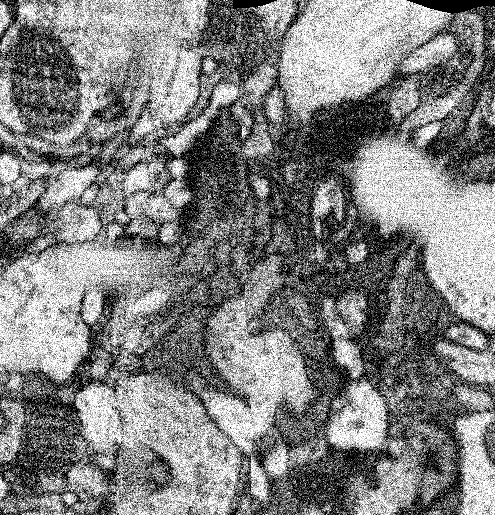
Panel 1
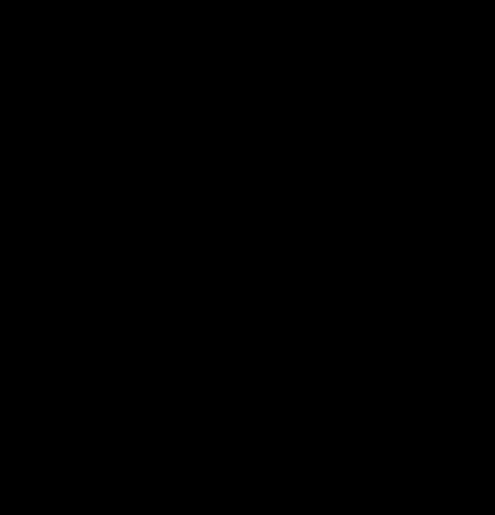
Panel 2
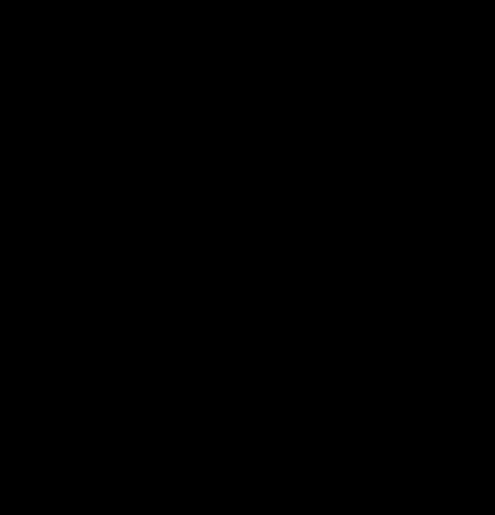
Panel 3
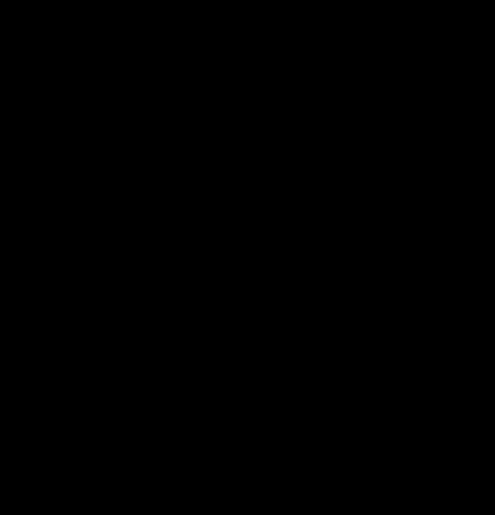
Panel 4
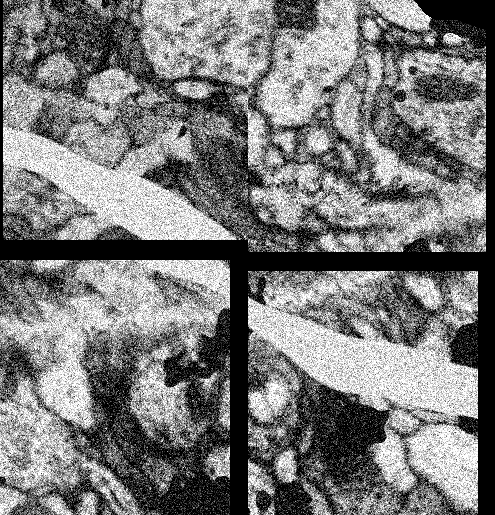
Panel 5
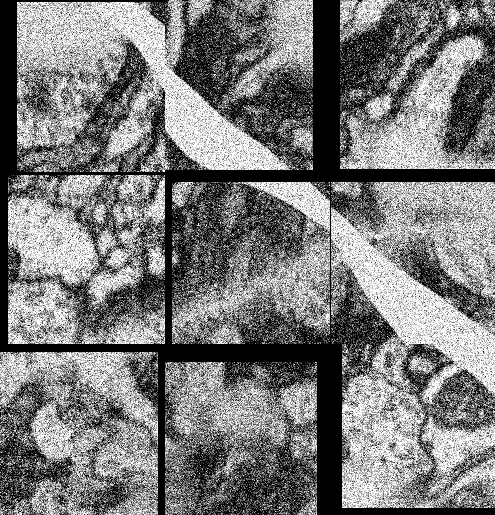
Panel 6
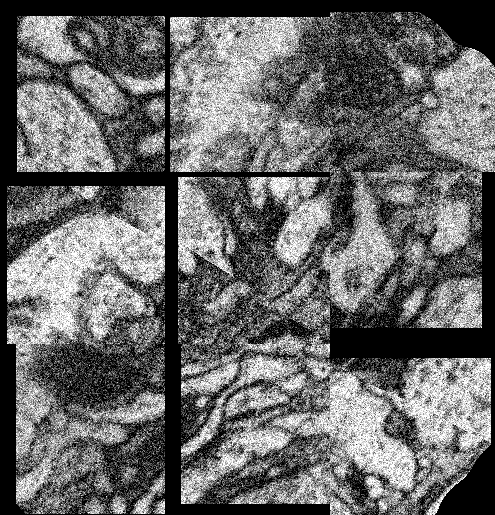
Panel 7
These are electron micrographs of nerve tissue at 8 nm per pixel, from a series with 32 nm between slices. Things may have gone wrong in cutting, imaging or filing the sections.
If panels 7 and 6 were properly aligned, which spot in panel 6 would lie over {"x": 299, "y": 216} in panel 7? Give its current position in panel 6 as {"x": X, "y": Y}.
{"x": 212, "y": 376}

